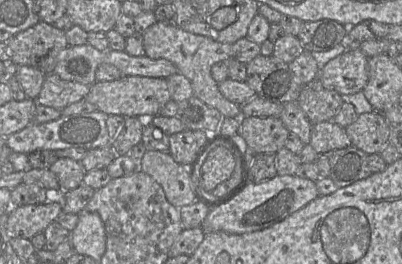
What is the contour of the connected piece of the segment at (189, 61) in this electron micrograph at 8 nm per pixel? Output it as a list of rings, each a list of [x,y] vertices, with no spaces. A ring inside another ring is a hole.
[[[157,21],[144,33],[144,48],[151,59],[167,59],[191,83],[194,96],[210,107],[217,109],[223,117],[241,118],[241,106],[226,99],[219,90],[219,84],[211,75],[212,66],[228,60],[232,53],[232,44],[217,42],[209,37],[187,32],[174,23]]]

